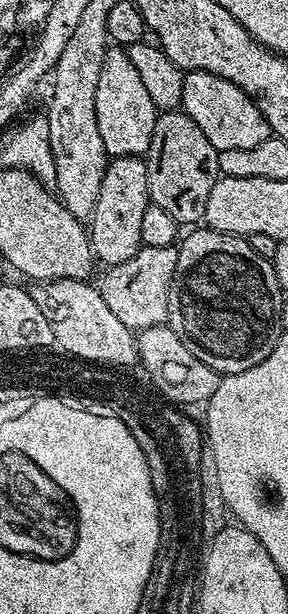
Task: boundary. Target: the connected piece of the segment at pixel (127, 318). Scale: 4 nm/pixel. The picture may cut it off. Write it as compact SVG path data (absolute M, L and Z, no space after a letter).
M142 246L134 256L127 258L127 262L110 264L104 269L105 277L99 281L99 287L103 294L103 302L107 302L108 308L114 312L115 318L119 318L119 322L123 322L123 326L127 326L131 330L140 330L166 323L169 318L167 314L167 302L171 294L171 282L173 281L176 265L176 247L151 246L147 248Z

